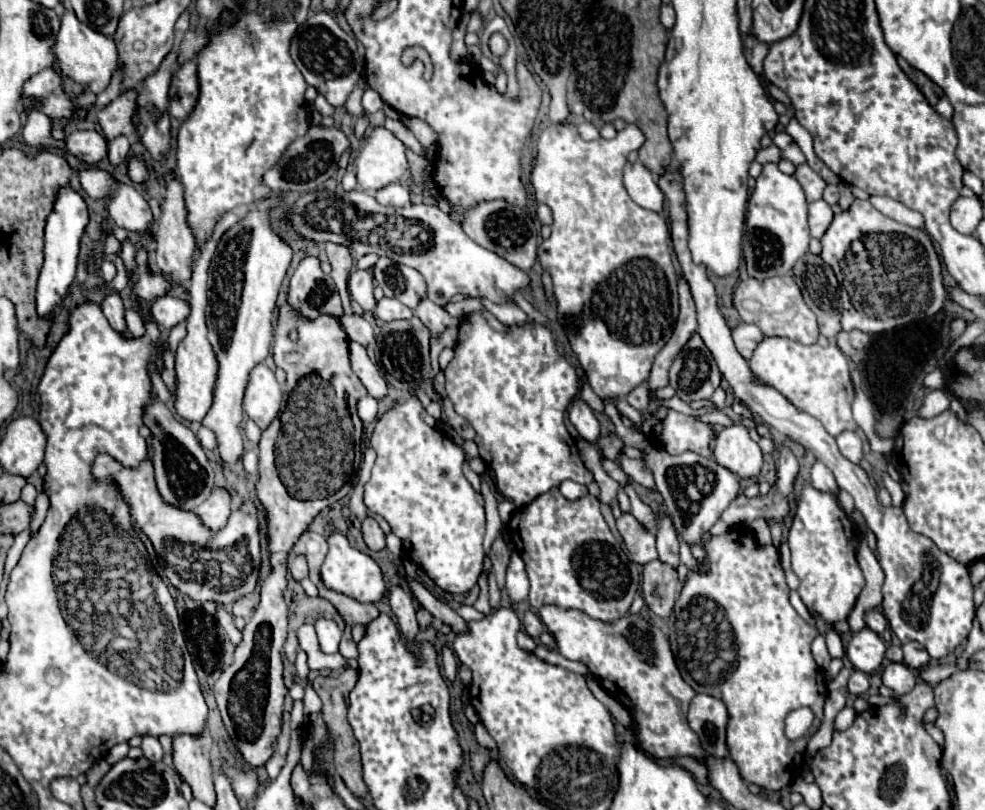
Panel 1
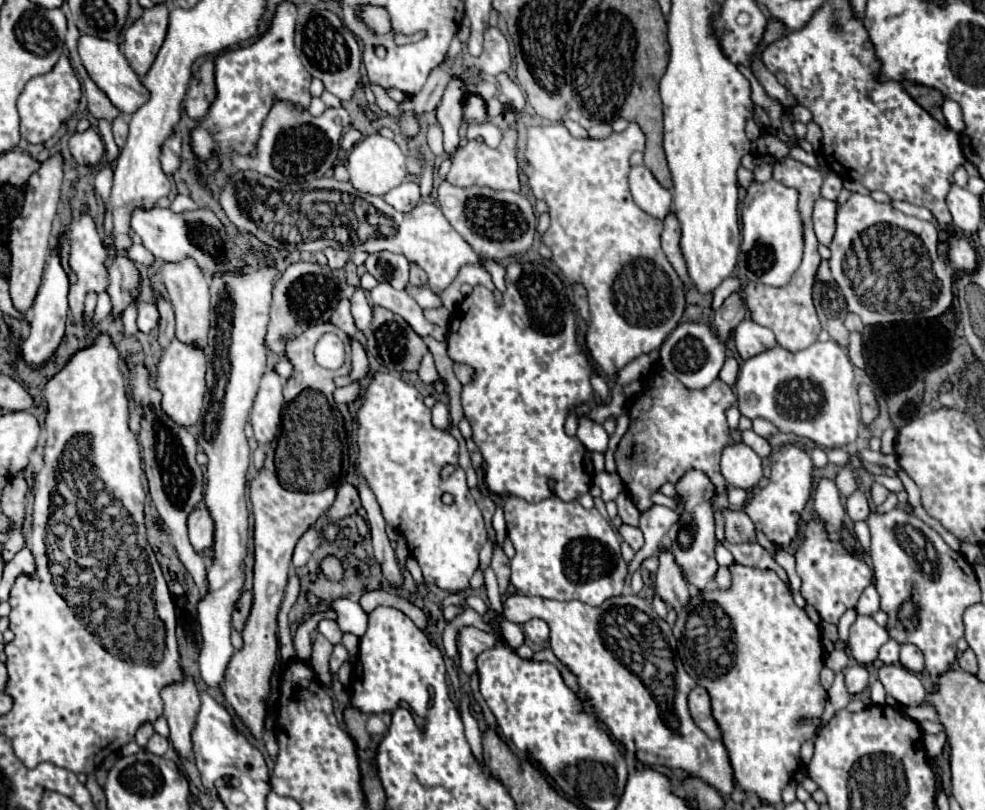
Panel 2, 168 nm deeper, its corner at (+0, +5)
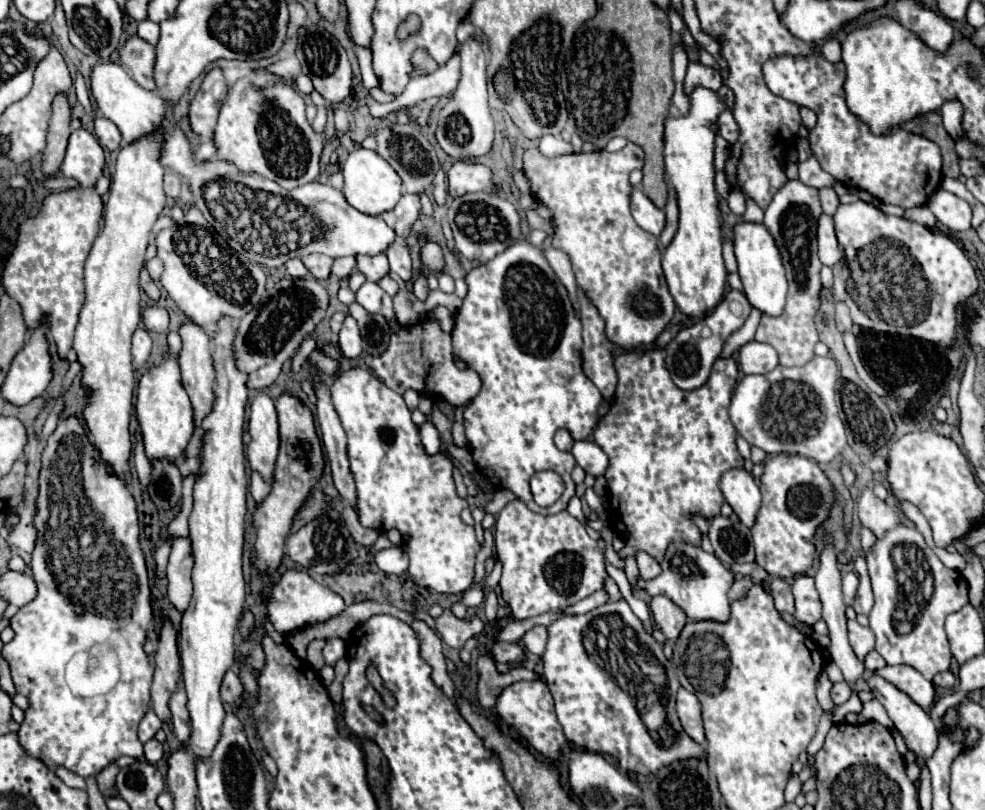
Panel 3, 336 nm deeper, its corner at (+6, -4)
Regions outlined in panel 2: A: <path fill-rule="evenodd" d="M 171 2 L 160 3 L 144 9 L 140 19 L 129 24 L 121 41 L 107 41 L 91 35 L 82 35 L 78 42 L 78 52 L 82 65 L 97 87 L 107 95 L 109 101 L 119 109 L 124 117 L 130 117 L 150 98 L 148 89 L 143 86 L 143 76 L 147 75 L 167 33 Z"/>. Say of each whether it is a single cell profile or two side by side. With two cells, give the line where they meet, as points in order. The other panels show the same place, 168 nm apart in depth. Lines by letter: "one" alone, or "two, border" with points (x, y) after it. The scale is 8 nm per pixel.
A: two, border (120, 42), (124, 57), (131, 69), (141, 80)

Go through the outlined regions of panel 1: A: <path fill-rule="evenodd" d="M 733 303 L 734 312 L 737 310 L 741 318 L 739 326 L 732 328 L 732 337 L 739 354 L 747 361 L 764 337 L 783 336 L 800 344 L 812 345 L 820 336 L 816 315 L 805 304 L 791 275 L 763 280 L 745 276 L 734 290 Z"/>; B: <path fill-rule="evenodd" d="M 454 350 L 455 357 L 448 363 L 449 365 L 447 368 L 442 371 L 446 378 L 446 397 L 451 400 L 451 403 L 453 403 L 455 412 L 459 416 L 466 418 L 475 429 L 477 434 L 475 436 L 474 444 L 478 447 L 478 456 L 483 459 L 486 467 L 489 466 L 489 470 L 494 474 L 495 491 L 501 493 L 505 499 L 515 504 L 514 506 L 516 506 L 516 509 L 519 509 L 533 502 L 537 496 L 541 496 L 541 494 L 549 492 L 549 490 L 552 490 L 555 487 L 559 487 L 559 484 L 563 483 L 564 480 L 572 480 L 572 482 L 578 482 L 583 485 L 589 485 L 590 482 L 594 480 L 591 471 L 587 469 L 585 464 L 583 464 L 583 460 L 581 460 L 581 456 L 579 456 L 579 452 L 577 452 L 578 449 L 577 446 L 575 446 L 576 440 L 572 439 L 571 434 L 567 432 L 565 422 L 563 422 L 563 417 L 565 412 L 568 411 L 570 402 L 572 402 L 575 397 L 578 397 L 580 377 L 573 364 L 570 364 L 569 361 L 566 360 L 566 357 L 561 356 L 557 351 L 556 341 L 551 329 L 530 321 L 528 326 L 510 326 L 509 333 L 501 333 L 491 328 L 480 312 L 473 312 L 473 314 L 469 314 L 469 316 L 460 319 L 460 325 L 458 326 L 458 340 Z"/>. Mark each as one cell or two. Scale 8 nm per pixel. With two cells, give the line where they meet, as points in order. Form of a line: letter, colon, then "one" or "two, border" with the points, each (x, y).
A: two, border (740, 321), (753, 323), (764, 336)
B: one

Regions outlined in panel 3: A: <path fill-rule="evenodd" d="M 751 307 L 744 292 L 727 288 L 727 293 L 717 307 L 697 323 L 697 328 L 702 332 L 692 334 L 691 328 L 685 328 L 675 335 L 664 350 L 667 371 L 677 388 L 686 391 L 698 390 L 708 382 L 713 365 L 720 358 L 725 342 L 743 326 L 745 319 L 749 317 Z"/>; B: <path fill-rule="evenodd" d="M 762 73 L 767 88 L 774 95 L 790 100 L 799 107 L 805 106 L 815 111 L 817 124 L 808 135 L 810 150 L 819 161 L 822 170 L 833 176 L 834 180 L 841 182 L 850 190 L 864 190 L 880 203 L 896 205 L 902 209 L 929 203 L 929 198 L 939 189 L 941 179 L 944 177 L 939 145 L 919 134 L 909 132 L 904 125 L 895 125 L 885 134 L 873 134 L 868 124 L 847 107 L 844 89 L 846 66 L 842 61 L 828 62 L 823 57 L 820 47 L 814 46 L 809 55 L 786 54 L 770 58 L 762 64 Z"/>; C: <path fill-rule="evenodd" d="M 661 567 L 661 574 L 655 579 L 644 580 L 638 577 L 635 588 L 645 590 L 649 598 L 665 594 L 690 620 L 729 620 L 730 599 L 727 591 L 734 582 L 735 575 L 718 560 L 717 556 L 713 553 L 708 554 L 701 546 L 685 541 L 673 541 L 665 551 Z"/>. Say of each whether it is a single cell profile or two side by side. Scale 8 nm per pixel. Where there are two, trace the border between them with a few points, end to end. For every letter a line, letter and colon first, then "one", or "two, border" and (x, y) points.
A: one
B: one
C: one

